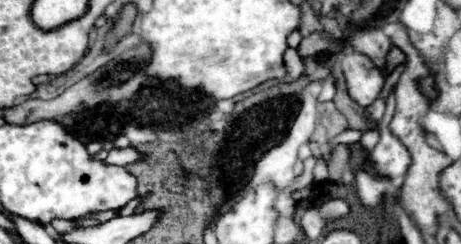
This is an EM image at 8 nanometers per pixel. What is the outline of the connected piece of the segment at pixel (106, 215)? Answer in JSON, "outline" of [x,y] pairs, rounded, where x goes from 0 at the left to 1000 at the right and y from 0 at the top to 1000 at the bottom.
{"outline":[[[226,865],[226,873],[208,873],[208,881],[195,881],[187,898],[169,898],[161,914],[169,922],[213,922],[213,914],[230,914],[239,898],[247,898],[256,881],[256,865]]]}

